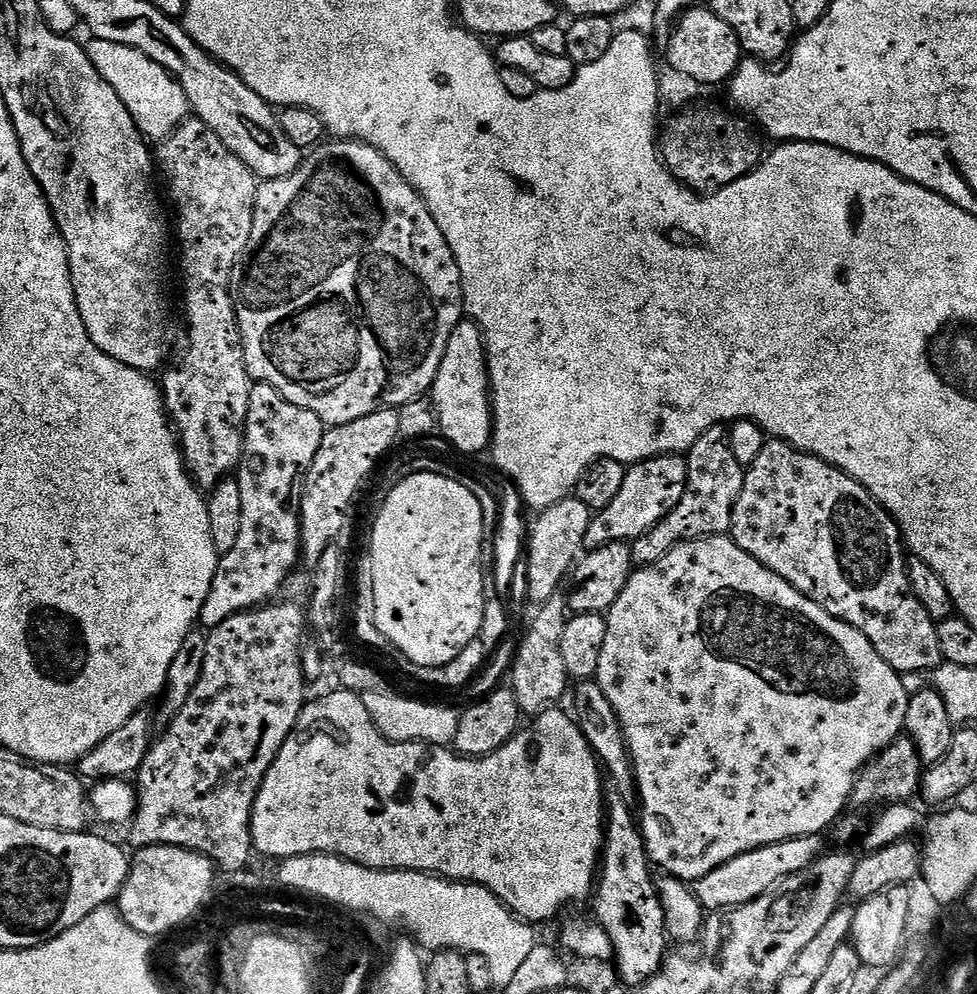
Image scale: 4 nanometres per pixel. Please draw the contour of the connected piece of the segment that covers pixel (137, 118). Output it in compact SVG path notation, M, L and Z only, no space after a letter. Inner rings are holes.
M94 38L89 41L86 44L88 57L96 62L96 68L102 78L114 86L126 110L130 110L138 130L149 141L159 142L166 139L172 131L189 119L188 99L182 86L165 68L158 66L158 62L146 58L142 50L134 50L125 44L105 44Z

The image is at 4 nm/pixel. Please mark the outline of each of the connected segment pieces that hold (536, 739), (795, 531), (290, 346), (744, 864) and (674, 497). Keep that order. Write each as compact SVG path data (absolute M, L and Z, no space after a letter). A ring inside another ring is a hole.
M345 690L335 691L313 704L312 701L305 703L300 717L292 727L292 733L284 741L260 784L252 811L252 847L259 855L261 852L264 856L277 856L276 860L281 862L291 856L324 853L340 856L364 867L431 873L433 876L444 877L445 880L480 884L492 891L513 916L536 926L543 920L554 919L567 904L576 904L593 895L606 831L605 781L602 779L602 768L596 759L596 753L582 734L579 723L569 713L568 717L566 713L559 712L559 707L549 707L533 719L536 721L528 729L525 727L517 731L498 751L488 756L461 756L443 744L387 740L370 718L370 710L366 710L363 695Z
M769 439L762 446L762 454L758 454L758 458L754 458L754 462L747 464L744 469L742 494L738 494L738 502L734 506L730 538L739 548L746 550L746 554L750 554L750 558L762 562L762 566L766 566L774 574L778 574L778 578L790 582L790 586L794 586L794 590L798 590L803 596L810 598L810 602L822 606L822 610L826 610L834 618L844 620L862 634L866 634L866 638L870 638L870 646L874 646L874 650L878 650L878 654L882 654L882 658L895 672L931 674L945 663L942 650L938 646L937 621L932 620L930 614L926 614L926 610L922 610L922 602L918 602L918 598L910 586L906 545L900 535L896 519L857 480L850 478L842 469L835 468L833 464L828 464L822 458L812 456L808 452L802 452L799 448L793 448L784 440Z
M359 142L332 143L336 144L330 145L324 152L324 165L309 180L300 181L300 178L278 178L277 180L263 181L257 187L256 201L254 202L254 222L250 230L250 242L246 242L246 250L240 255L240 261L232 272L232 301L236 311L236 321L240 327L240 341L242 342L244 365L248 375L252 377L253 381L274 386L274 390L278 390L278 394L282 394L282 398L286 402L290 402L294 406L302 406L306 410L318 414L318 418L328 428L337 428L338 426L346 426L358 418L366 418L366 414L374 414L382 408L399 409L401 406L414 400L427 397L432 391L432 383L438 374L438 366L442 366L442 354L446 354L446 342L450 342L450 334L454 334L454 326L458 326L461 320L465 319L466 313L464 311L462 274L458 270L458 262L454 258L450 246L446 246L446 238L442 238L442 230L438 230L438 222L434 222L434 214L430 214L426 202L416 193L414 186L410 186L410 182L406 182L406 178L402 178L402 174L394 167L391 160L387 160L374 146Z
M795 836L793 840L783 840L777 844L767 844L749 852L743 852L730 862L710 870L701 880L695 881L694 891L698 902L706 910L726 908L733 910L741 904L759 901L779 880L800 872L803 868L811 869L821 855L821 839L817 836Z
M669 454L666 456L651 456L649 460L639 460L631 465L626 471L622 486L619 487L618 494L605 509L597 511L592 517L590 526L586 530L584 548L591 550L601 548L607 544L619 544L621 542L631 542L637 540L639 536L644 536L651 528L656 527L662 518L666 518L678 506L678 502L684 493L684 485L688 482L688 462L683 455Z

